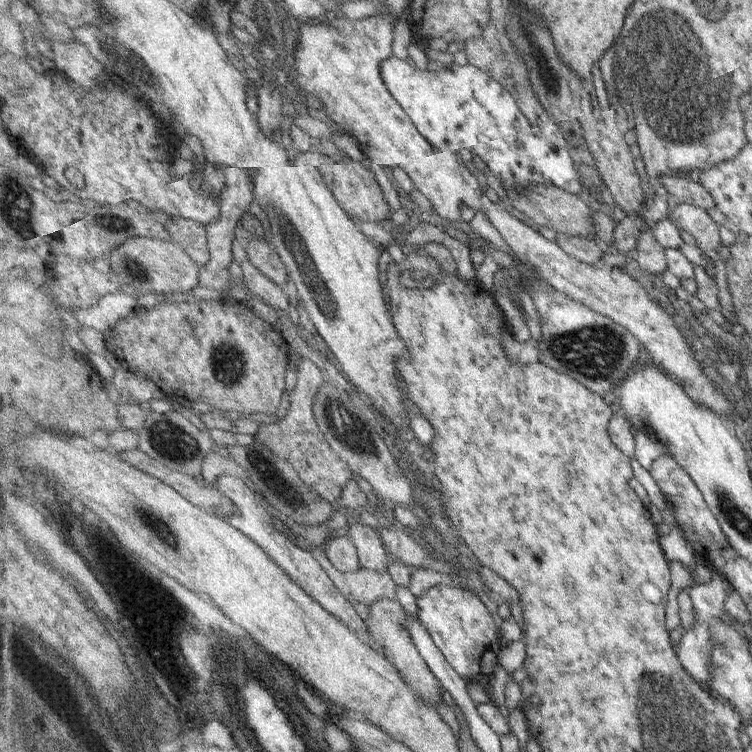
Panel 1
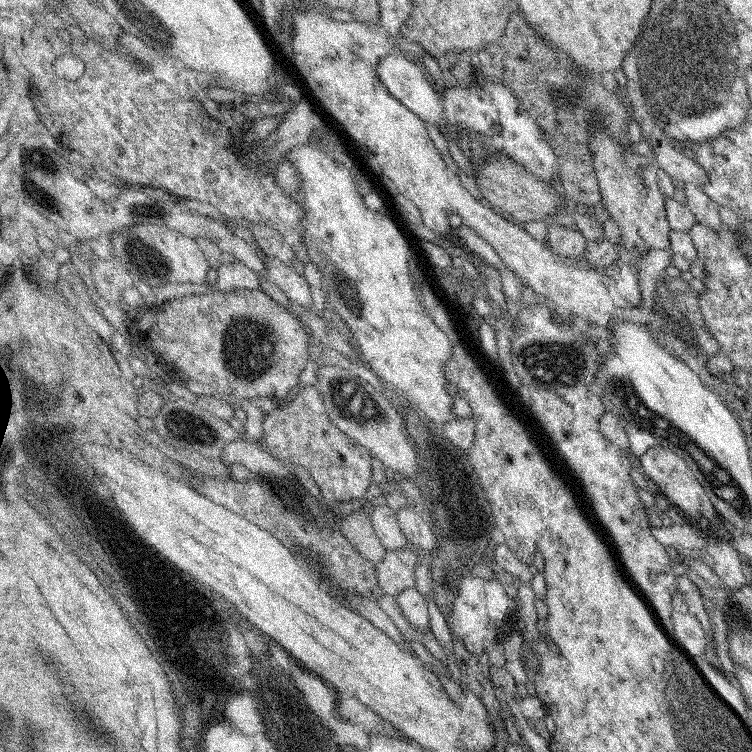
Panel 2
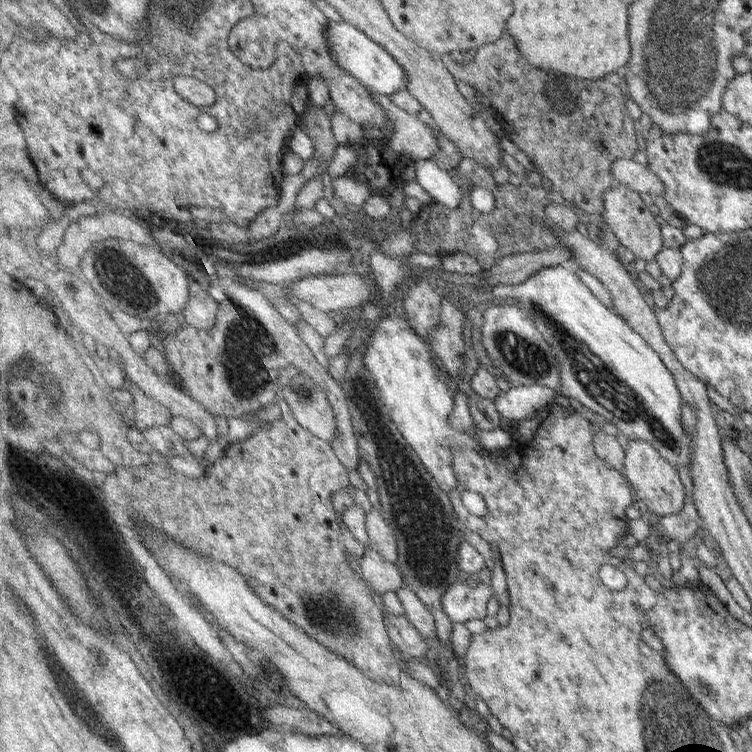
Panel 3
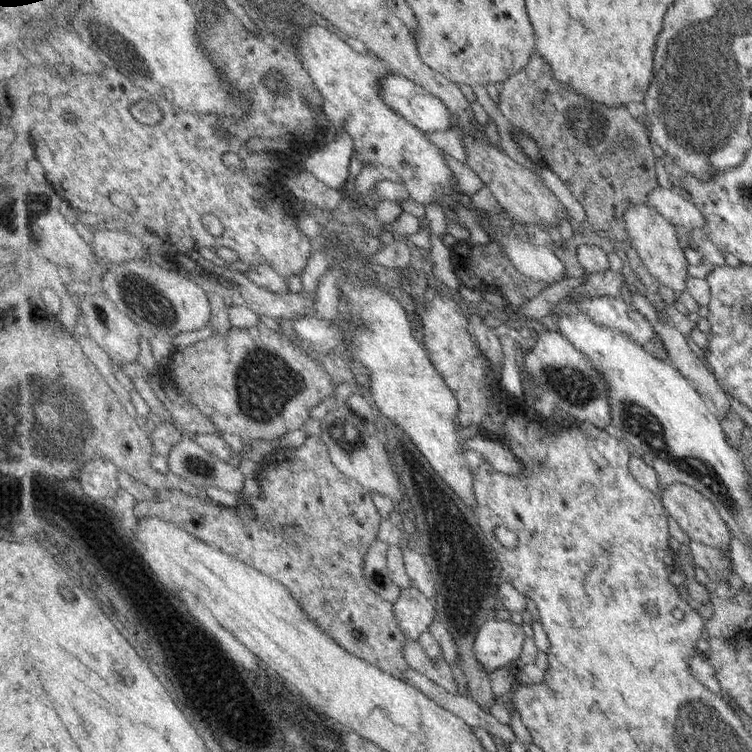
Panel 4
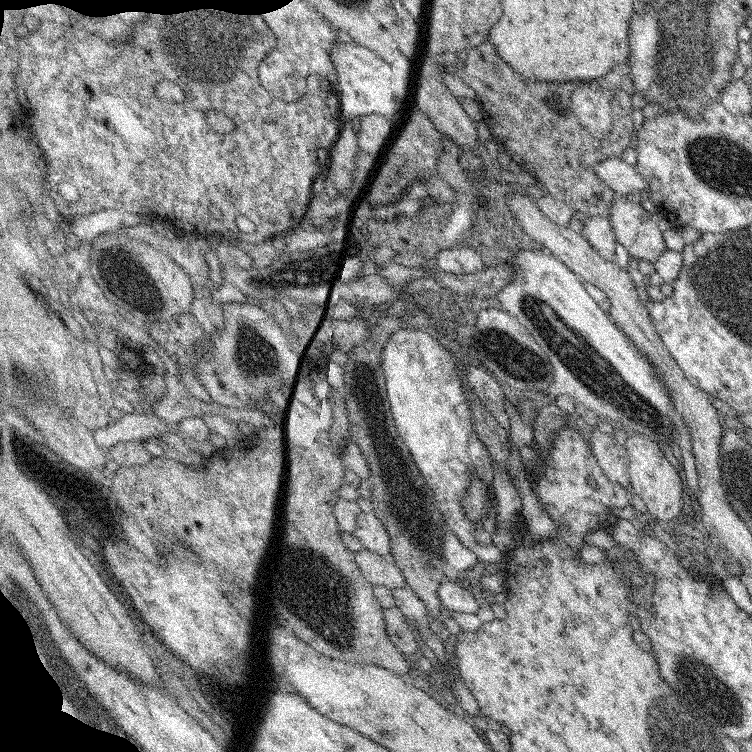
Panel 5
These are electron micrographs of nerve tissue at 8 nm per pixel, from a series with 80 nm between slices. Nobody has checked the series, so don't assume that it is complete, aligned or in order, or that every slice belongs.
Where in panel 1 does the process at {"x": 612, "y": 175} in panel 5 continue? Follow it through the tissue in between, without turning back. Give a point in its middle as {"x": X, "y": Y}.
{"x": 678, "y": 185}

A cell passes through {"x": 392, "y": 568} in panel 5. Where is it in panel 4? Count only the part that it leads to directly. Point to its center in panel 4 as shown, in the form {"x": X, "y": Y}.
{"x": 417, "y": 612}

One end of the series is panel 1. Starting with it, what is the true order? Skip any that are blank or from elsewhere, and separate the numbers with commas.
1, 2, 4, 3, 5

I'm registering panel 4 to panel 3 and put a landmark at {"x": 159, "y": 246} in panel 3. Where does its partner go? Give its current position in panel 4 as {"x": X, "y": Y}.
{"x": 179, "y": 264}

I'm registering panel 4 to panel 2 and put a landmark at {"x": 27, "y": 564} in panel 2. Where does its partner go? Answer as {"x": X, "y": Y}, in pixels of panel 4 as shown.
{"x": 40, "y": 610}

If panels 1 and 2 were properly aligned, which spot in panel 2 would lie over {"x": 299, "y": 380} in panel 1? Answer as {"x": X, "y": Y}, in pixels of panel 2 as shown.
{"x": 312, "y": 368}

